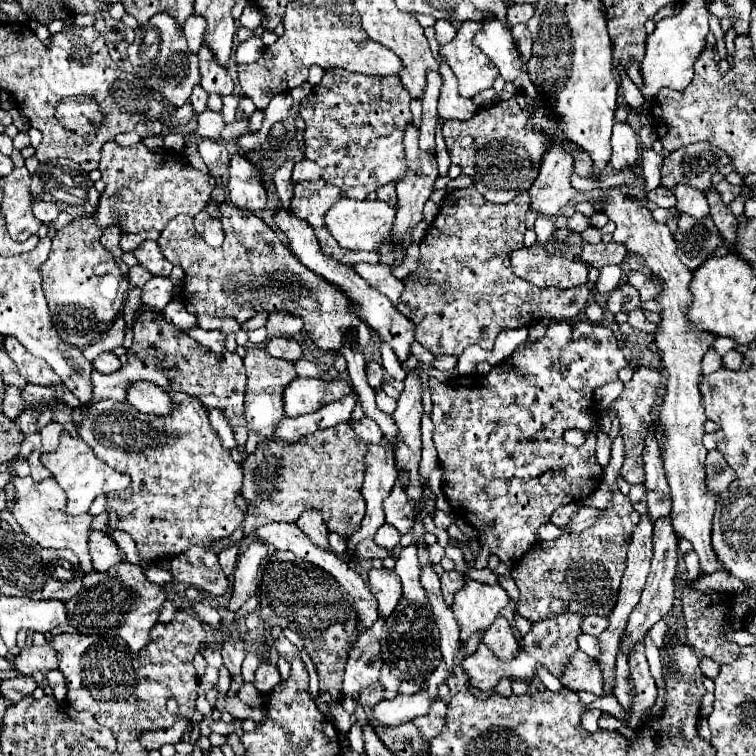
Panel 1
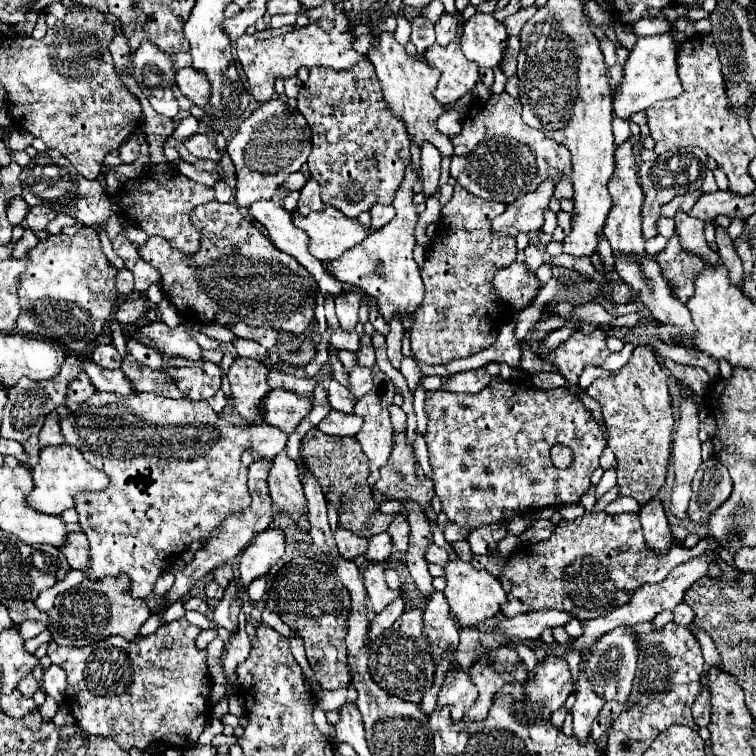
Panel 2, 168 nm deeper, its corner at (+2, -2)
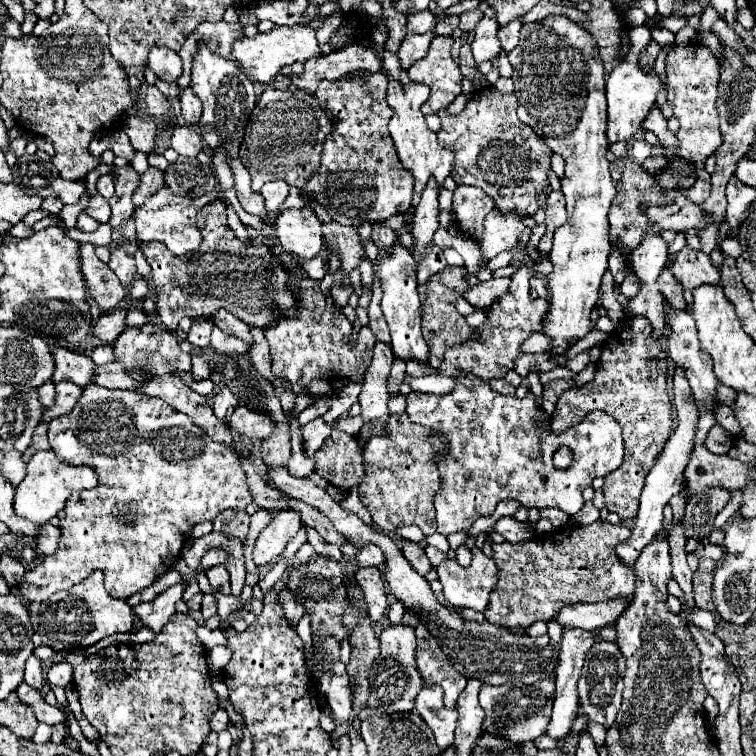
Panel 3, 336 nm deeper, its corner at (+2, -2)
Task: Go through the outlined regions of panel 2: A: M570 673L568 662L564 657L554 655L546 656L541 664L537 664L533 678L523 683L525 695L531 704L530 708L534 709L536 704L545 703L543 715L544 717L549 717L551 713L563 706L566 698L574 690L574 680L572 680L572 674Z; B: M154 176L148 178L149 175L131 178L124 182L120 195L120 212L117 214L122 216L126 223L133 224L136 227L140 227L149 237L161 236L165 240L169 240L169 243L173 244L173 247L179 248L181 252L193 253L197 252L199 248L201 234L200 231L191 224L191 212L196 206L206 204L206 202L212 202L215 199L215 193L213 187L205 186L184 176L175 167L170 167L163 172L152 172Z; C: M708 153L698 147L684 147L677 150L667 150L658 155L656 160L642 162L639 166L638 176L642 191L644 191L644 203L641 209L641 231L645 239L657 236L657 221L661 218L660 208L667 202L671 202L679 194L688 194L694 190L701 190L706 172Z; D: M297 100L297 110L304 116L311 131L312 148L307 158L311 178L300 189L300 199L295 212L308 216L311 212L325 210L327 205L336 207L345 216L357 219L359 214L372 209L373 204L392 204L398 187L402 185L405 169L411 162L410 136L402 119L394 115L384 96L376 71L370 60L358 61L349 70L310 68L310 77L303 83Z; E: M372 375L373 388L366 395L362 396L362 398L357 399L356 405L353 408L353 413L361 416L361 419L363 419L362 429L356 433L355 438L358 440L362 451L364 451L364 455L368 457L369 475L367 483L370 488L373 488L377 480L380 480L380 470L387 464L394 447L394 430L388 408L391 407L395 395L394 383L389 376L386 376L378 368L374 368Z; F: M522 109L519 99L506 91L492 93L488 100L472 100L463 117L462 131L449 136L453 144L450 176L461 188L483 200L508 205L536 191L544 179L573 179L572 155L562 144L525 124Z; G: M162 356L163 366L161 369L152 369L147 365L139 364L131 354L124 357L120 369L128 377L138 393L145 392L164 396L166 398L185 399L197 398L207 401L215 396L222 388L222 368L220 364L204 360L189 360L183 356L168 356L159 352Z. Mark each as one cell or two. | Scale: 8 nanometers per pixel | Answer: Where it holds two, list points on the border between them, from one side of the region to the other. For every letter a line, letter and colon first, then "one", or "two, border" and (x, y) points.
A: one
B: one
C: one
D: two, border (311, 178), (314, 178), (319, 183), (320, 197), (326, 205)
E: one
F: one
G: two, border (160, 370), (167, 373), (174, 381), (177, 389), (185, 397)

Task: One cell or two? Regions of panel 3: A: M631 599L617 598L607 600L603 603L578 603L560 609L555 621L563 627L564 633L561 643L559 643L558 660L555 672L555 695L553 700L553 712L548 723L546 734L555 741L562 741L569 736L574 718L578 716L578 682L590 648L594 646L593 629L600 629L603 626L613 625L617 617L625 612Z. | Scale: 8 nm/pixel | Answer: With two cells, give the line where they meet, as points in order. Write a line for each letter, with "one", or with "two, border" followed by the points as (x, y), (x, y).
A: two, border (563, 627), (582, 627), (592, 631)

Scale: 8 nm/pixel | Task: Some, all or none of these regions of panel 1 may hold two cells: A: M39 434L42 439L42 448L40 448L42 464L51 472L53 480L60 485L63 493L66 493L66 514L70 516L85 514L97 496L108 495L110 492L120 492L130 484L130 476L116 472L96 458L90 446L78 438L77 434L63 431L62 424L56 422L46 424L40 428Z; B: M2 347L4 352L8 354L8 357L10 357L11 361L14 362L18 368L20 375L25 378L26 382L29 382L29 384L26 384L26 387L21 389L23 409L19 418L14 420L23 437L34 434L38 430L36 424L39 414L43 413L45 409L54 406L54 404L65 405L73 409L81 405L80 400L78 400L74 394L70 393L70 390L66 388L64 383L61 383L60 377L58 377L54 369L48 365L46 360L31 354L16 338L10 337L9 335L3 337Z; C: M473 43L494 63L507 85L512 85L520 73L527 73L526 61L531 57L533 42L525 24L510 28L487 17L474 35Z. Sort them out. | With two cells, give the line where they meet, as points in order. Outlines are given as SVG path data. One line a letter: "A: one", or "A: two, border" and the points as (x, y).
A: two, border (62, 430), (56, 447), (51, 451), (42, 453)
B: two, border (29, 383), (44, 385), (60, 383)
C: two, border (510, 28), (515, 48), (525, 62)

